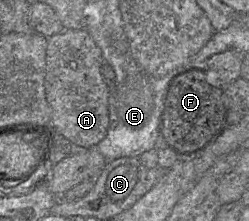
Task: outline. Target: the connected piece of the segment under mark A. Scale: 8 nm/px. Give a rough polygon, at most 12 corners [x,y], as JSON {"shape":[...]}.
{"shape":[[85,29],[48,37],[51,129],[78,147],[107,134],[101,49]]}

